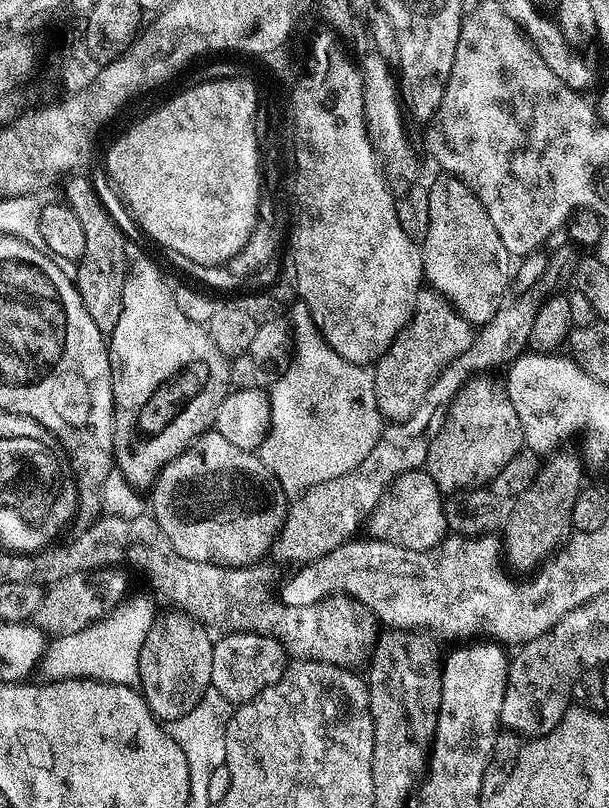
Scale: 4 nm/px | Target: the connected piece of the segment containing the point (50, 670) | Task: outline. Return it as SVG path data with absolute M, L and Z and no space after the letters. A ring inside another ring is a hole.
M142 600L126 602L96 623L86 626L86 630L69 636L59 636L53 648L45 655L42 662L45 677L58 680L107 680L109 684L127 684L136 686L140 683L138 674L138 654L146 634L150 634L152 625L158 619L158 611L152 604Z

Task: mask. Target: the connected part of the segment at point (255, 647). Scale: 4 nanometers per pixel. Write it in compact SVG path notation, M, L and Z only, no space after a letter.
M228 632L221 636L224 637L221 640L217 639L212 645L214 662L212 663L211 687L216 688L218 694L222 694L222 698L226 698L233 706L250 702L250 698L262 694L262 690L266 690L266 686L274 686L274 682L278 682L278 678L282 678L286 666L290 663L289 652L273 636L263 636L257 632Z

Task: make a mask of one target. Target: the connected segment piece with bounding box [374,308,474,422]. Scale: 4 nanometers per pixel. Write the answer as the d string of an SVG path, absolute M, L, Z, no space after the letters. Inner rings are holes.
M440 308L440 312L424 312L424 316L418 316L414 313L412 321L400 331L398 338L394 338L390 350L386 350L382 359L376 361L374 365L374 390L378 398L380 414L385 421L410 419L414 412L422 406L426 394L429 393L439 375L450 366L450 362L453 362L454 358L458 358L463 351L471 346L474 337L473 325L469 324L467 320L460 324L461 321L462 317L459 320L452 320L452 316L448 316L448 312L444 312L444 308Z

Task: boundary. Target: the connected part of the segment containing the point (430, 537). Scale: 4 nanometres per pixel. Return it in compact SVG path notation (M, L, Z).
M426 470L406 473L396 478L395 483L373 511L366 528L372 531L369 533L375 539L402 546L406 550L437 548L445 536L449 535L449 530L444 513L444 496L434 478L430 478Z

